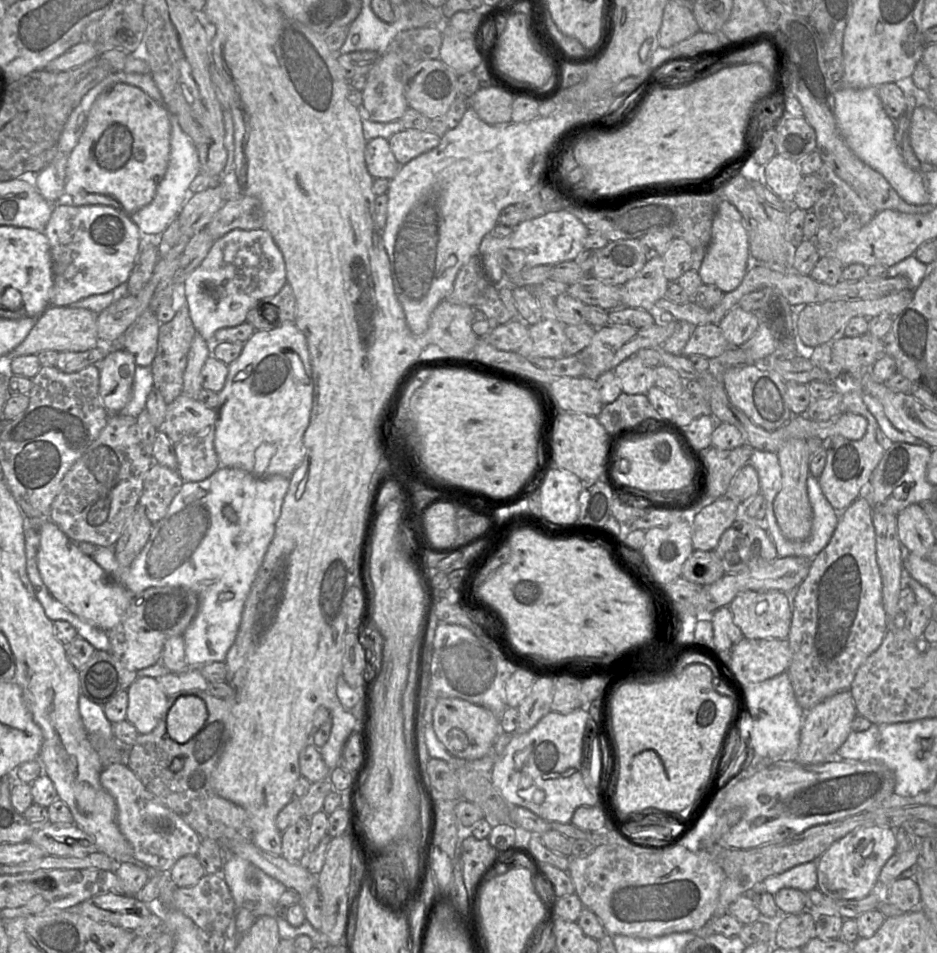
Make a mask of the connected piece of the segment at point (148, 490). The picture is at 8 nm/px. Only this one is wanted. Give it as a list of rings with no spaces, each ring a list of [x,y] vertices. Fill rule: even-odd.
[[[153,463],[148,470],[138,504],[143,506],[149,520],[155,524],[167,513],[184,480],[177,470]]]

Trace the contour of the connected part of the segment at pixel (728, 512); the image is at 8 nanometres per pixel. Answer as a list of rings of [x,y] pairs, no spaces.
[[[720,497],[704,507],[692,519],[694,550],[713,551],[722,534],[736,521],[737,503]]]

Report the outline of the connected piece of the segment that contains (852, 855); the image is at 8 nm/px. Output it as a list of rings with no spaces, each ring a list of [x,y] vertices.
[[[863,826],[834,842],[817,859],[817,889],[835,900],[860,900],[876,890],[881,869],[894,855],[895,830],[890,827]]]

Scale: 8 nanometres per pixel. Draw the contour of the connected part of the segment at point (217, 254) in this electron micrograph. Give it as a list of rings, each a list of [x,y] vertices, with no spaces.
[[[266,229],[233,230],[227,233],[214,242],[205,259],[184,282],[187,306],[197,334],[215,347],[218,344],[214,337],[217,330],[244,323],[247,313],[258,301],[275,296],[286,283],[283,255]]]

